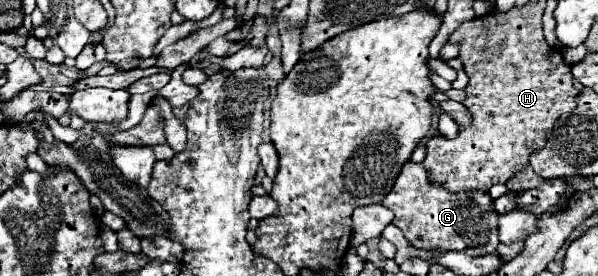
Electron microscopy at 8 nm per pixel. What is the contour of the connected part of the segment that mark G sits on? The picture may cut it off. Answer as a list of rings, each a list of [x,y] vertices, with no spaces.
[[[413,161],[405,163],[393,191],[383,199],[383,205],[395,213],[393,225],[397,225],[405,239],[417,249],[463,251],[471,257],[483,257],[499,245],[499,215],[493,215],[487,195],[449,195],[449,191],[441,191],[441,187],[433,187],[425,177],[423,165]]]

